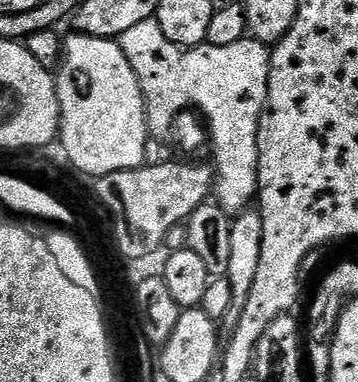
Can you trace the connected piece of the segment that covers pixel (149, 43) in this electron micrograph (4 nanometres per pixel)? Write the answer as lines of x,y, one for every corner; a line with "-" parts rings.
157,19
145,20
140,22
140,26
132,26
132,30
124,30
117,41
132,70
136,70
136,78
146,96
147,120
157,121
158,108
163,108
166,112
159,114
159,122
173,125
179,114
199,108
194,110
204,117
212,148
214,144
212,167
216,173
216,202
229,214
247,211
258,195
258,123
268,98
271,49
253,38
232,42
232,46
212,46
205,43
197,48
181,48
164,38
164,30
160,30

